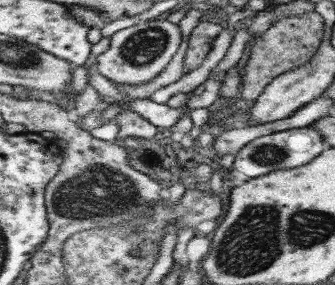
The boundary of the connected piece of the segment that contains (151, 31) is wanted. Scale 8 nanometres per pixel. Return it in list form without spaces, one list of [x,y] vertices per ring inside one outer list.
[[[163,17],[139,21],[136,25],[121,29],[111,35],[109,49],[97,57],[95,72],[117,84],[143,86],[155,80],[169,65],[179,49],[181,30]]]

